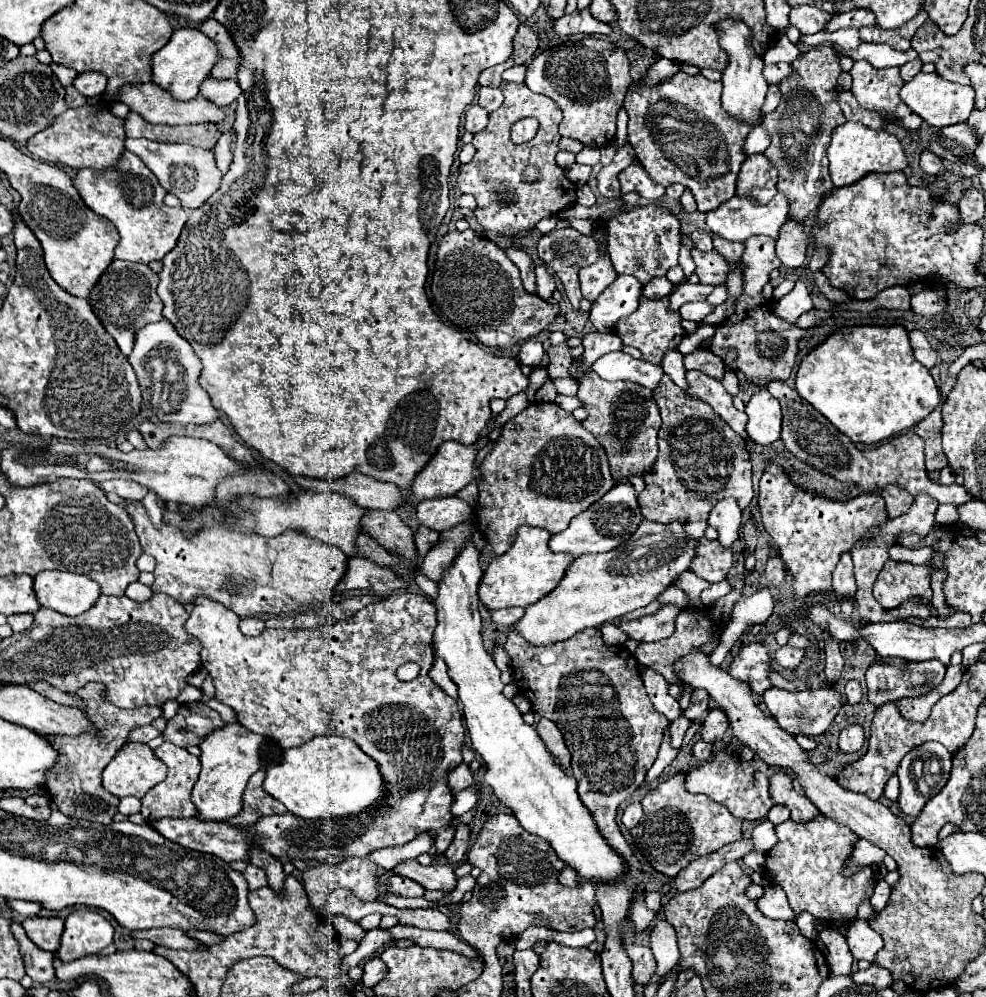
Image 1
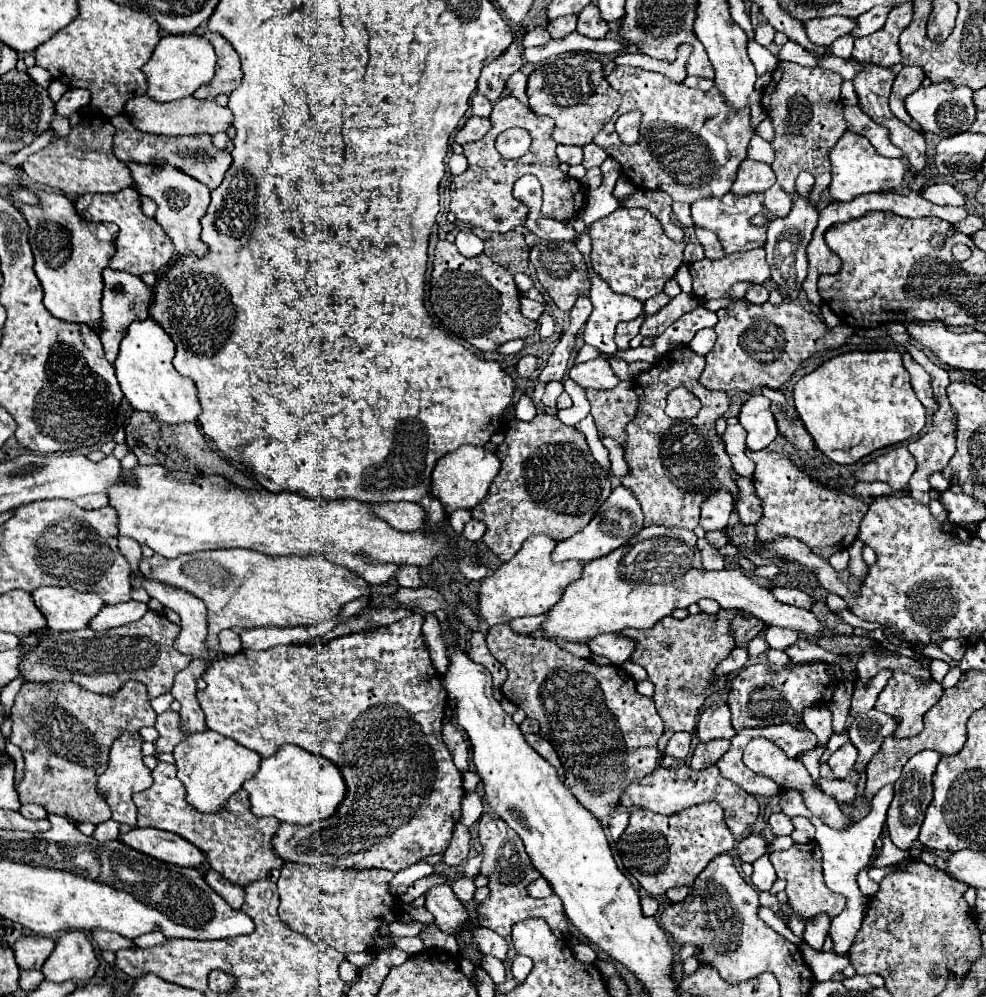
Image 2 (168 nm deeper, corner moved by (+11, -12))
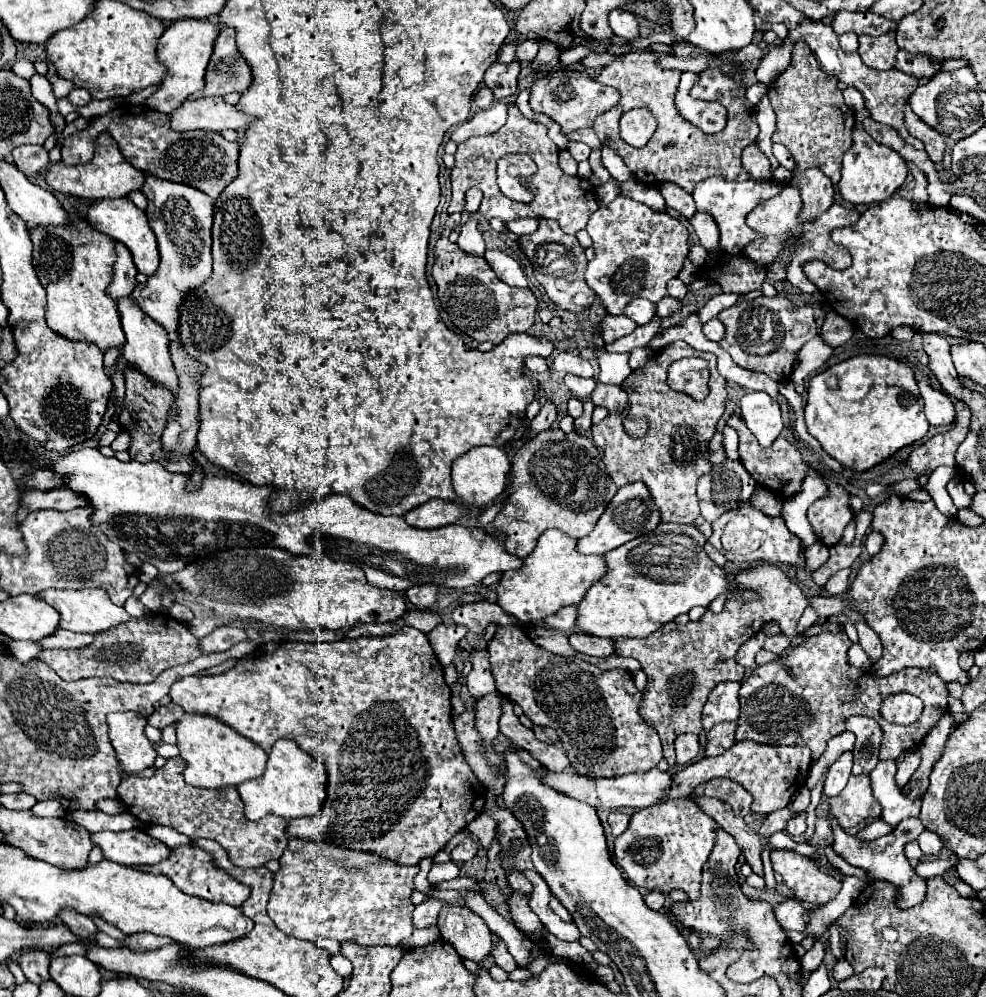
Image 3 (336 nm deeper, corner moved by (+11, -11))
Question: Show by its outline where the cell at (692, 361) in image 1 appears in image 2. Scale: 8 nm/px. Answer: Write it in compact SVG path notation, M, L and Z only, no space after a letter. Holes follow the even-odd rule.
M687 345L671 349L653 365L655 367L633 379L639 409L635 419L625 427L627 439L623 457L629 465L629 473L621 477L621 483L637 495L645 525L695 529L699 523L699 505L709 491L729 487L735 497L739 495L731 475L731 459L715 431L715 421L727 411L729 399L723 391L705 391L701 383L697 383L697 375L701 375L705 367L705 357L697 355ZM675 387L687 387L701 401L703 407L693 419L669 419L665 415L665 399Z

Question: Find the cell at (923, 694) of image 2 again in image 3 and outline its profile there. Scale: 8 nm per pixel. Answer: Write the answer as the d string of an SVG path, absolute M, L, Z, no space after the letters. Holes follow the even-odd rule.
M817 634L801 642L797 648L789 652L789 656L781 662L761 664L753 670L753 674L741 682L739 702L741 714L737 720L737 740L755 740L763 744L799 744L809 746L813 752L813 760L817 760L827 740L835 734L843 732L845 718L863 714L875 718L883 728L881 742L881 760L897 760L905 750L919 744L925 734L935 726L935 722L947 714L947 686L935 672L905 668L887 678L871 678L863 670L853 668L847 662L847 648L851 640L845 634ZM897 692L909 692L923 700L923 716L911 726L897 726L883 720L879 708L883 700Z

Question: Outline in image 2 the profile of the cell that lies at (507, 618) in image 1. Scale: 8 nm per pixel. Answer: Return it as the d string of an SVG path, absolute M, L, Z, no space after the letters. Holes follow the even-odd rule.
M545 615L541 617L525 617L525 619L513 619L513 623L509 623L513 627L513 631L523 633L523 635L531 635L535 631L541 629L541 625L545 623Z

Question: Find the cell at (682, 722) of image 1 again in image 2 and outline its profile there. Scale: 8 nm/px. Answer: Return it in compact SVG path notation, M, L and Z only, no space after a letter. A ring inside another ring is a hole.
M675 733L667 743L667 755L675 759L685 759L691 745L691 733Z

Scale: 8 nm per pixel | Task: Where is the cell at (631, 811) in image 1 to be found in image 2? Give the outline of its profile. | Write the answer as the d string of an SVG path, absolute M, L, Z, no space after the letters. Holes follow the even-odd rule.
M617 811L617 813L613 813L613 817L609 821L609 833L611 833L611 837L617 841L627 825L629 825L629 811Z

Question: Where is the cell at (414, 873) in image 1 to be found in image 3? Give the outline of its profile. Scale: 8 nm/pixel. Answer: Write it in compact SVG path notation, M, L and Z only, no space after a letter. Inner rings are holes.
M449 904L445 910L441 910L437 928L463 958L473 962L481 962L493 948L491 930L487 928L485 920L467 906Z

